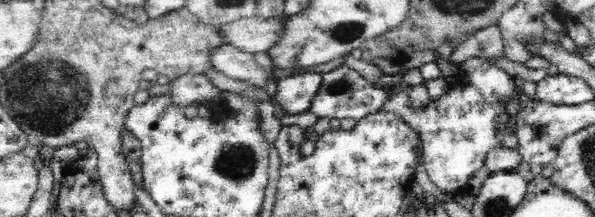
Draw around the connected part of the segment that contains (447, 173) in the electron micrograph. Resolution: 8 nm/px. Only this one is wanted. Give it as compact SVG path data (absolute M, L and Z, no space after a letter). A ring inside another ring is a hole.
M461 77L457 83L455 87L449 86L443 97L432 100L425 109L414 111L407 93L400 93L383 110L402 117L403 122L417 132L420 144L423 144L424 163L431 182L441 191L460 196L466 192L473 174L485 166L487 155L503 146L501 137L498 137L501 120L497 121L497 118L506 114L506 108L503 104L492 106L492 103L486 103L479 89L463 82Z

